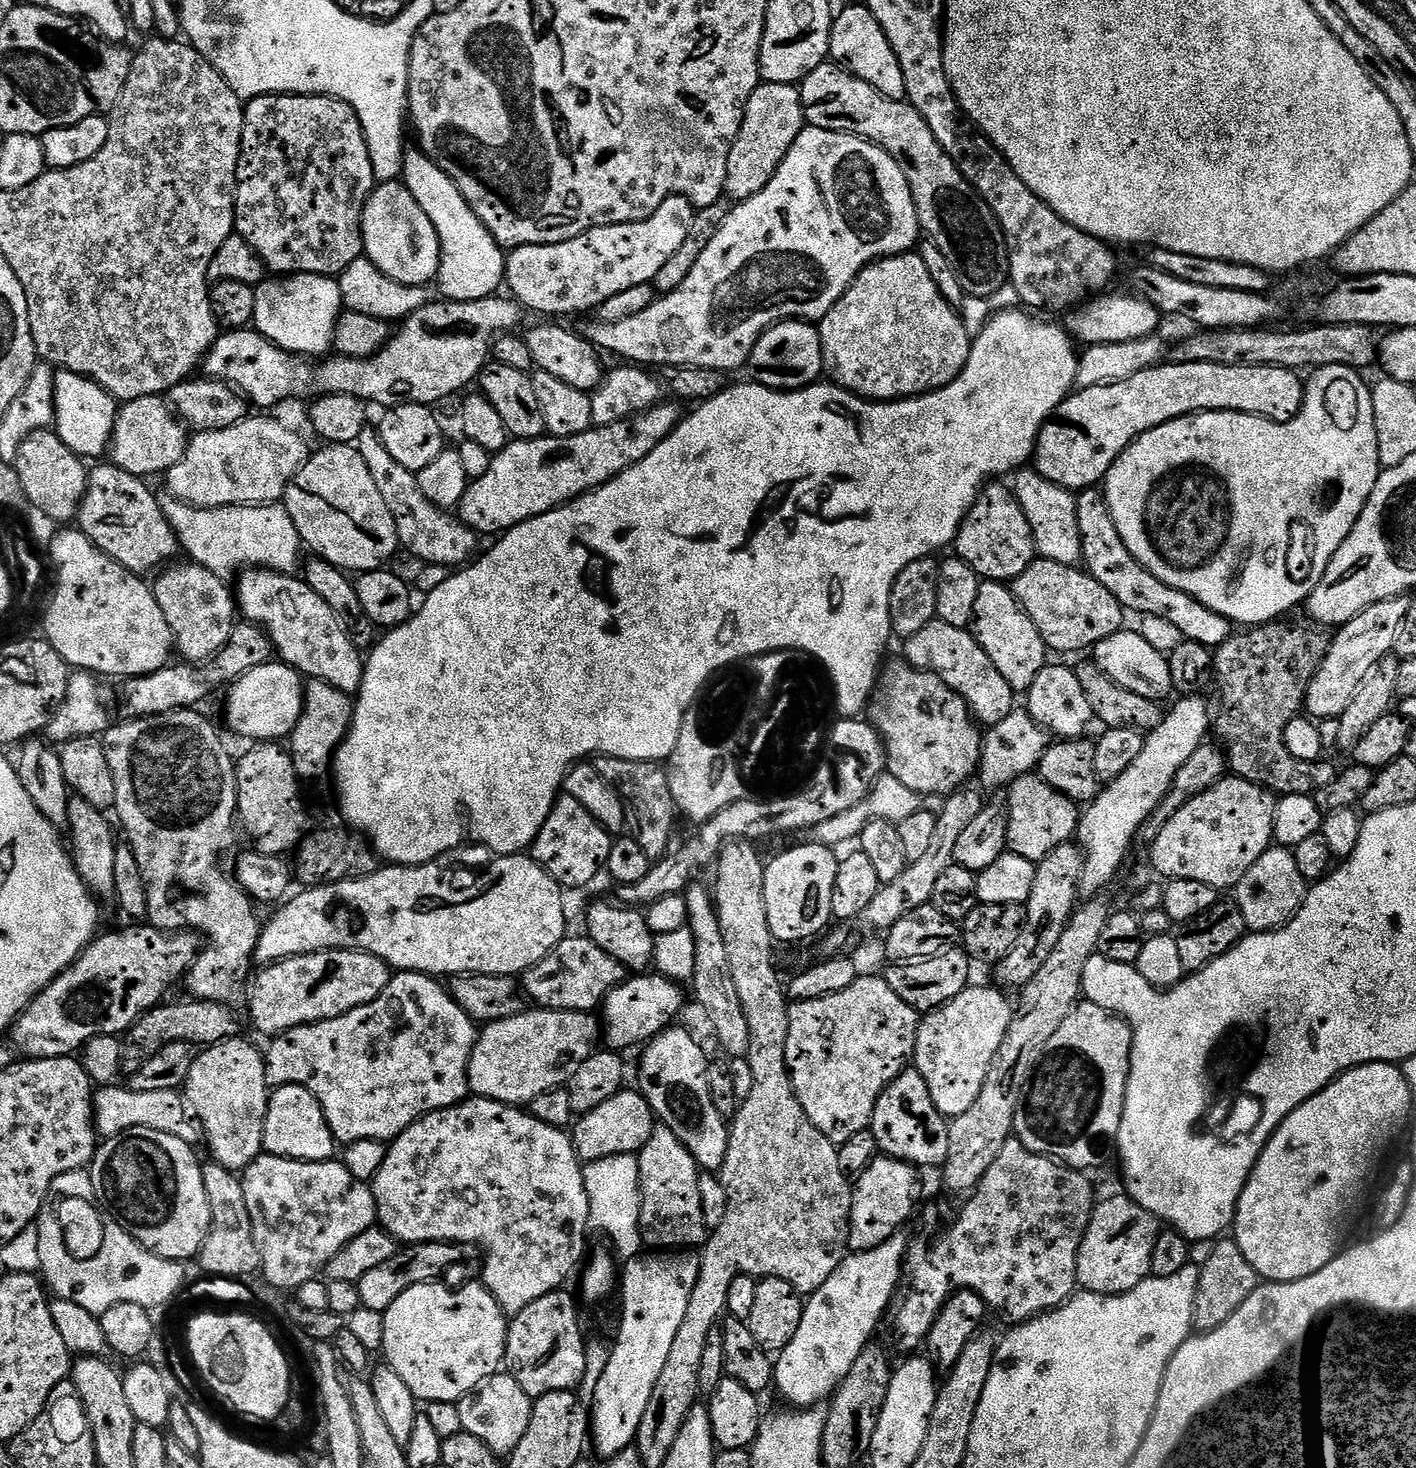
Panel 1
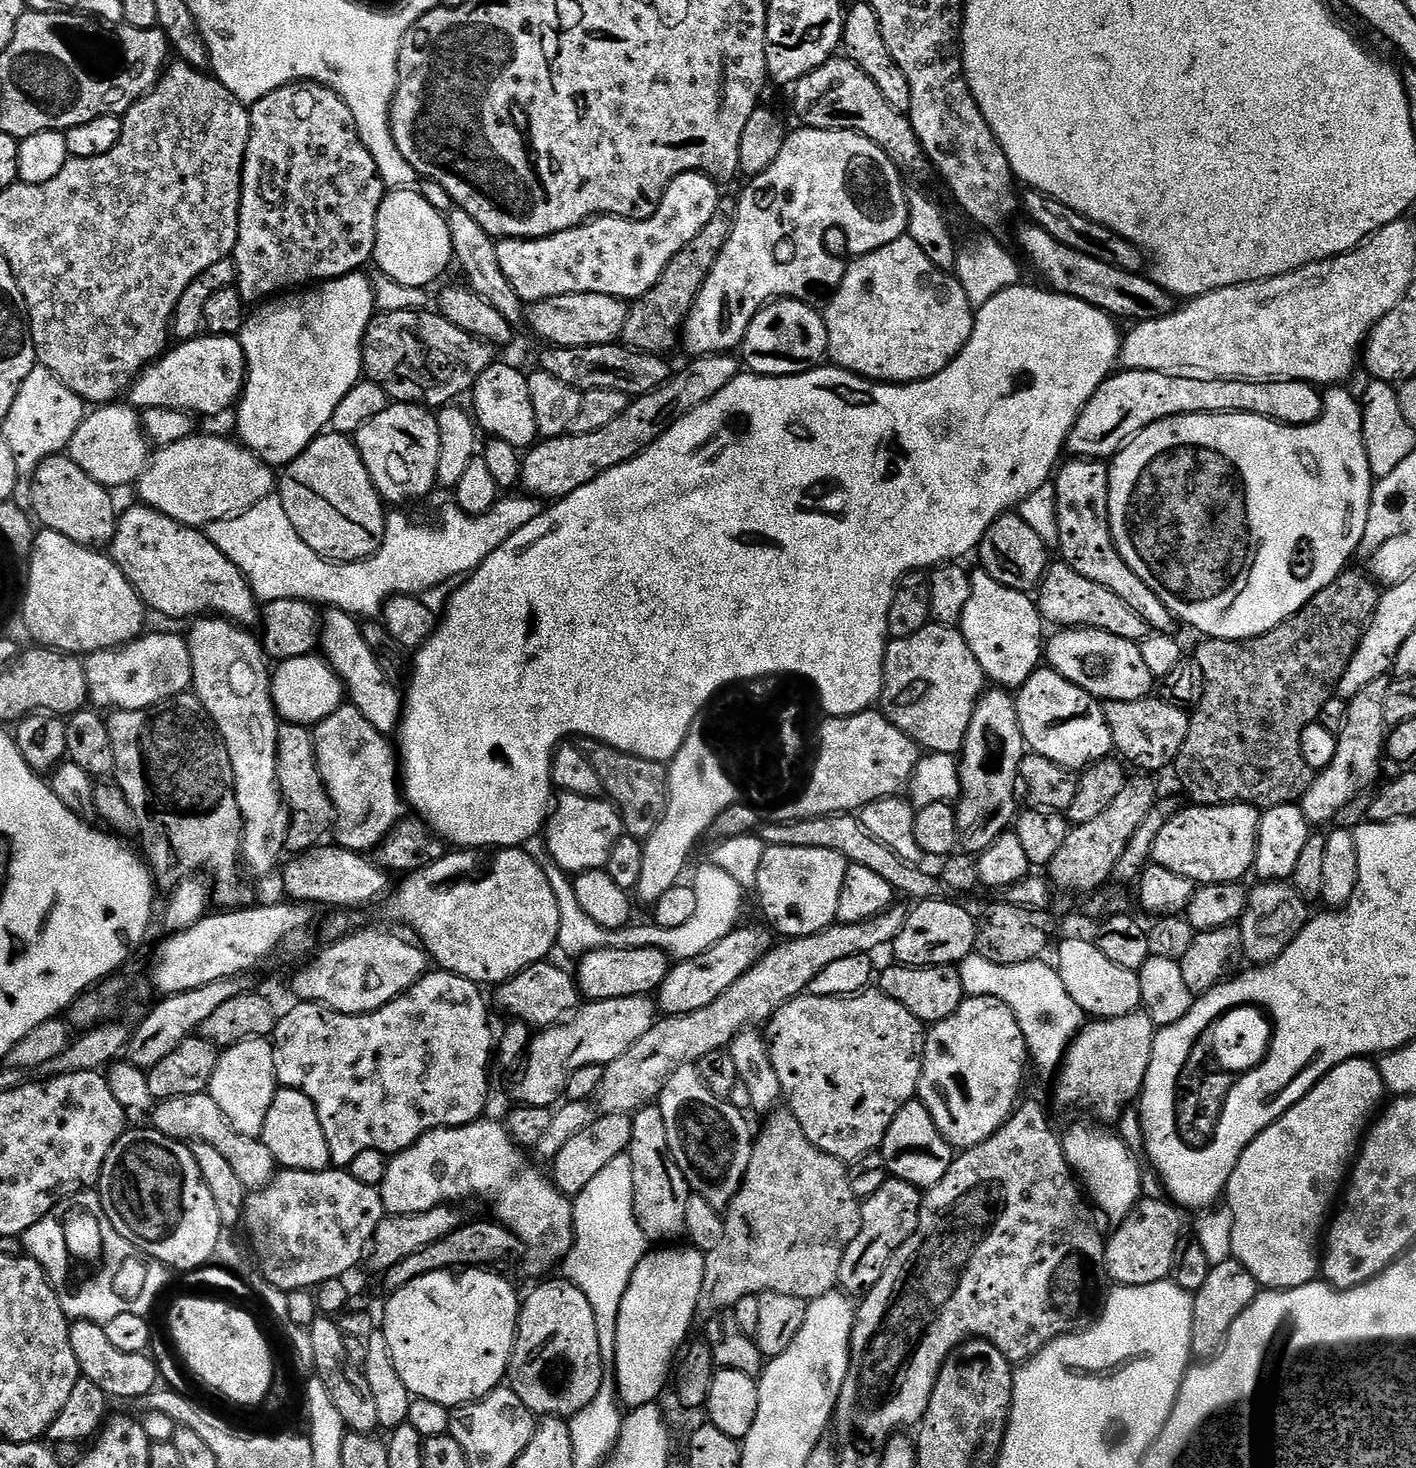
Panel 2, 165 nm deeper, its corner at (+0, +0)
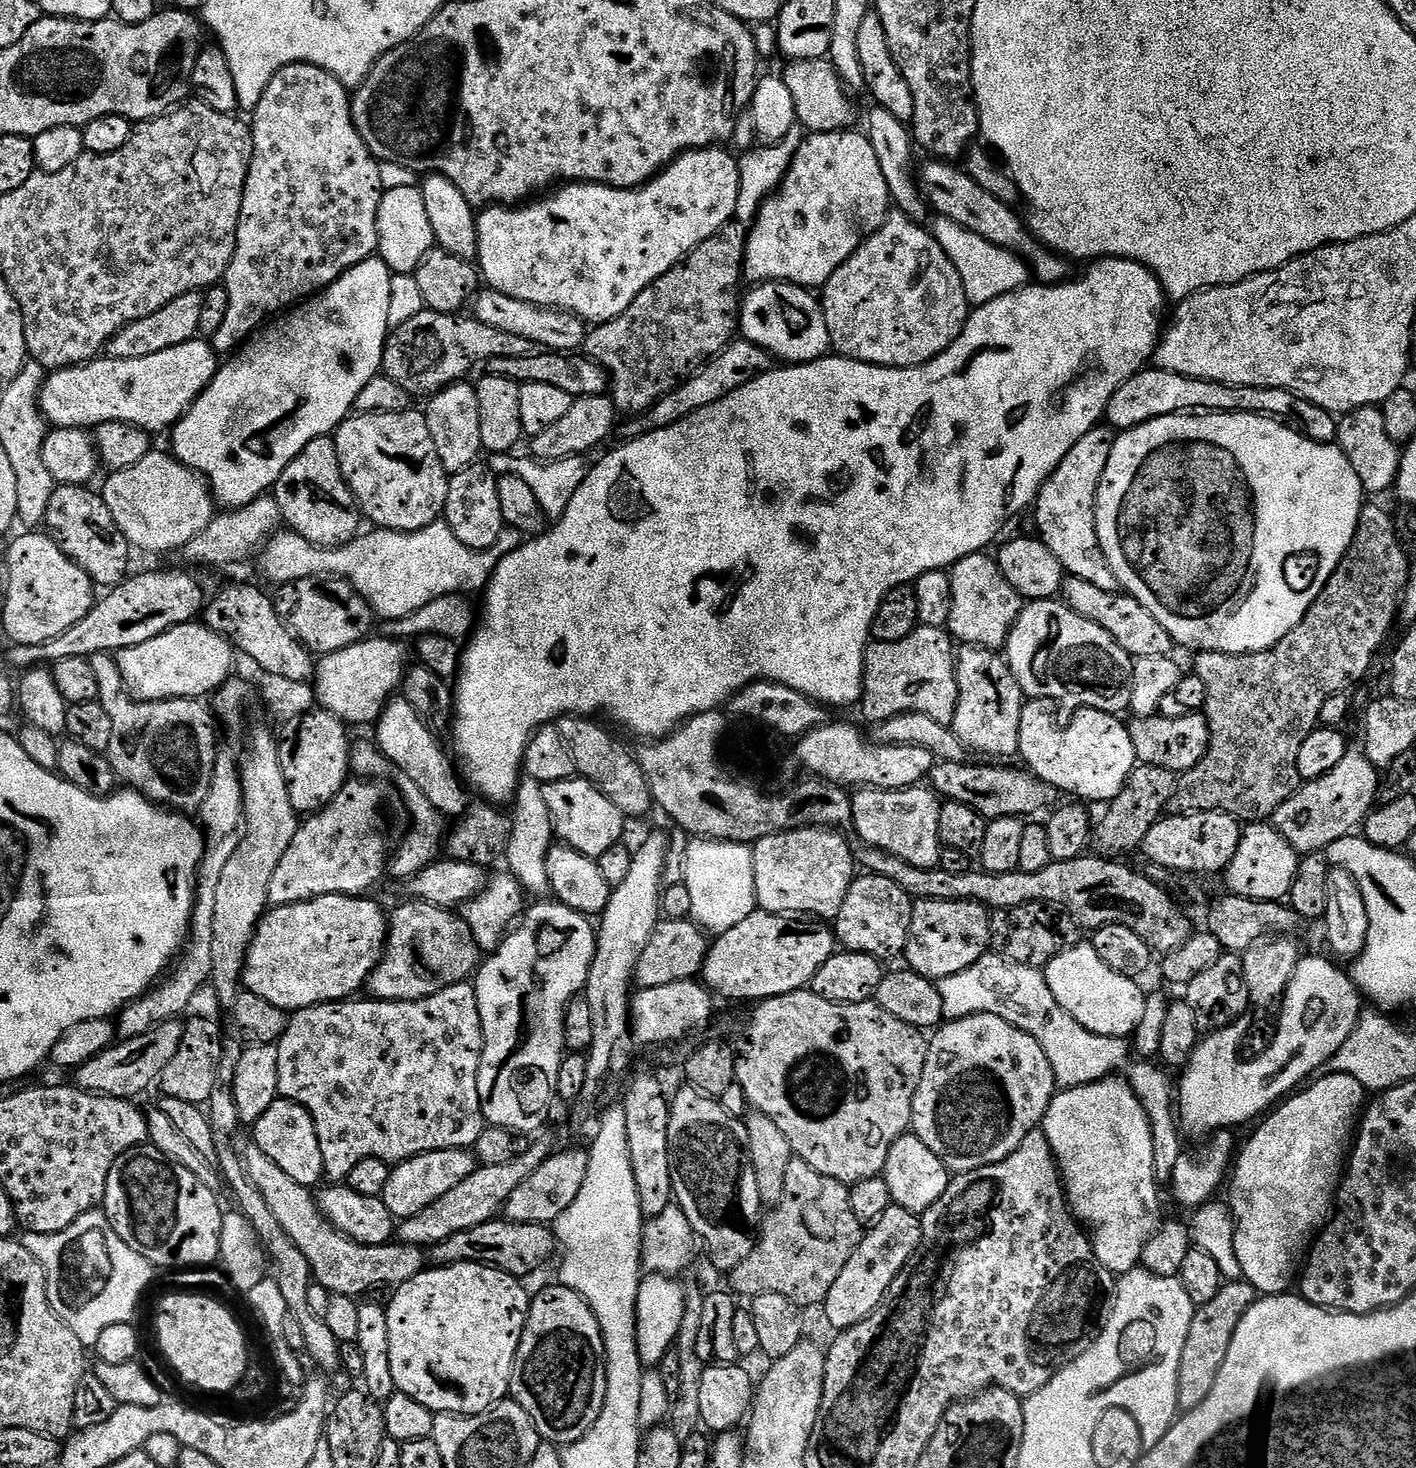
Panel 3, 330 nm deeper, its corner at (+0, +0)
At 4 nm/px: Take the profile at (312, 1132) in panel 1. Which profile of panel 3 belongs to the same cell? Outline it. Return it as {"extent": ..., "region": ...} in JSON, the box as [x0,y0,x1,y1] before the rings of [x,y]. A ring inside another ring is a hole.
{"extent":[254,1098,325,1189],"region":[[[277,1098],[270,1110],[258,1118],[254,1132],[254,1143],[260,1147],[262,1154],[266,1154],[270,1162],[274,1162],[284,1174],[290,1174],[290,1178],[294,1178],[294,1182],[303,1188],[315,1189],[325,1179],[322,1146],[318,1146],[318,1130],[314,1126],[314,1118],[301,1104]]]}

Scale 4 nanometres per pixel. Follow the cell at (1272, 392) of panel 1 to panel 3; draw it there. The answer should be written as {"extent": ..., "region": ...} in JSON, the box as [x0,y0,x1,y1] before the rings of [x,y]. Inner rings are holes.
{"extent":[1106,370,1338,444],"region":[[[1145,370],[1131,376],[1110,398],[1106,420],[1113,429],[1127,430],[1150,422],[1159,416],[1174,416],[1189,410],[1208,412],[1249,412],[1255,416],[1270,416],[1279,420],[1285,428],[1292,428],[1316,440],[1320,444],[1331,444],[1337,439],[1338,420],[1322,406],[1311,404],[1300,396],[1281,388],[1234,388],[1230,384],[1215,384],[1209,380],[1192,380],[1173,372]]]}

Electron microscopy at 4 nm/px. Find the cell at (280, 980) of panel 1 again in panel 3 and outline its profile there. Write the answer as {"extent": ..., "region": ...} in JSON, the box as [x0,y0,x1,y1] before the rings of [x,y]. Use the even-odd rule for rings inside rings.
{"extent":[366,899,482,1000],"region":[[[419,899],[405,901],[388,916],[384,957],[366,985],[367,991],[372,991],[369,993],[377,1000],[430,998],[450,986],[465,983],[482,960],[480,948],[463,915]]]}

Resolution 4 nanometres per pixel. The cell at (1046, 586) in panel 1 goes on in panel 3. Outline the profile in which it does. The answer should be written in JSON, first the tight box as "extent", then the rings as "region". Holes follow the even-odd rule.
{"extent":[1062,576,1174,658],"region":[[[1068,576],[1062,589],[1063,603],[1074,609],[1082,618],[1102,626],[1126,650],[1129,656],[1139,658],[1142,656],[1167,656],[1174,648],[1171,634],[1164,629],[1162,622],[1150,614],[1150,610],[1142,607],[1138,601],[1123,591],[1098,590],[1091,582],[1086,582],[1077,576]]]}

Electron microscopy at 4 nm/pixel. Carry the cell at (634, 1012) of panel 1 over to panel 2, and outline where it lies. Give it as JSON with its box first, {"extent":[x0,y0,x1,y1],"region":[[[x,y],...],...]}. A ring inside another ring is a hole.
{"extent":[658,924,773,1016],"region":[[[756,924],[744,927],[736,927],[730,934],[726,934],[726,938],[710,946],[710,950],[698,954],[698,958],[682,960],[669,967],[658,989],[658,1008],[664,1016],[690,1014],[694,1010],[702,1010],[702,1006],[710,1006],[714,998],[726,994],[726,990],[730,990],[730,986],[734,986],[742,974],[749,972],[773,948],[773,933],[767,927],[759,928]]]}

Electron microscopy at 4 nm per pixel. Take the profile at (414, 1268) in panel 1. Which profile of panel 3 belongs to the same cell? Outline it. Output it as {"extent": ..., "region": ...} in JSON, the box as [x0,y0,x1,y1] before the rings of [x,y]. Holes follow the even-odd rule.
{"extent":[431,1218,558,1278],"region":[[[497,1218],[474,1226],[470,1230],[462,1230],[462,1234],[454,1234],[454,1238],[446,1238],[446,1242],[436,1245],[431,1249],[432,1256],[437,1265],[447,1266],[450,1264],[485,1264],[491,1268],[497,1268],[503,1272],[509,1272],[510,1275],[517,1278],[525,1278],[531,1272],[536,1272],[552,1256],[552,1251],[557,1251],[558,1241],[554,1235],[553,1229],[546,1224],[523,1224],[514,1222],[507,1218]]]}

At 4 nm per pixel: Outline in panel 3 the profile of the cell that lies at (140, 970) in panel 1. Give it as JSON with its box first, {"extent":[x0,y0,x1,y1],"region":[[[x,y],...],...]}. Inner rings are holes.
{"extent":[242,894,388,1014],"region":[[[343,894],[316,896],[312,900],[303,900],[297,904],[281,904],[273,907],[271,910],[265,911],[264,917],[260,919],[260,925],[256,928],[256,936],[252,939],[252,945],[248,951],[248,962],[242,977],[243,987],[249,992],[258,994],[258,998],[266,998],[266,1002],[283,1008],[289,1014],[298,1011],[300,1008],[309,1008],[310,1006],[318,1006],[319,1004],[331,1004],[355,997],[359,993],[356,991],[359,988],[363,989],[367,985],[376,965],[384,957],[384,944],[388,940],[388,916],[374,901],[368,899],[372,898],[345,896]]]}

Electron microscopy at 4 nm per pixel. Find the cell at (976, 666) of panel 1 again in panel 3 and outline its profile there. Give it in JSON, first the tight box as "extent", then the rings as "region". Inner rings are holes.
{"extent":[862,626,960,725],"region":[[[918,626],[906,638],[898,642],[882,642],[881,640],[869,643],[864,653],[864,695],[862,709],[864,716],[871,722],[889,720],[903,712],[917,712],[934,718],[934,722],[951,725],[956,707],[960,701],[958,678],[956,677],[957,649],[951,635],[943,628],[925,628]]]}

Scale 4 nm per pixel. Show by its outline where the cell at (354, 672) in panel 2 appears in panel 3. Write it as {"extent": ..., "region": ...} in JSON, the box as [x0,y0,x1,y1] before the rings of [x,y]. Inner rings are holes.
{"extent":[374,698,470,818],"region":[[[403,698],[389,700],[388,705],[380,711],[380,719],[374,725],[374,731],[374,743],[381,754],[397,769],[400,768],[399,771],[403,775],[409,776],[445,818],[460,818],[468,811],[470,799],[468,800],[467,794],[464,793],[465,785],[461,777],[452,773],[453,761],[444,757],[444,752],[436,741],[437,733],[410,702]]]}

